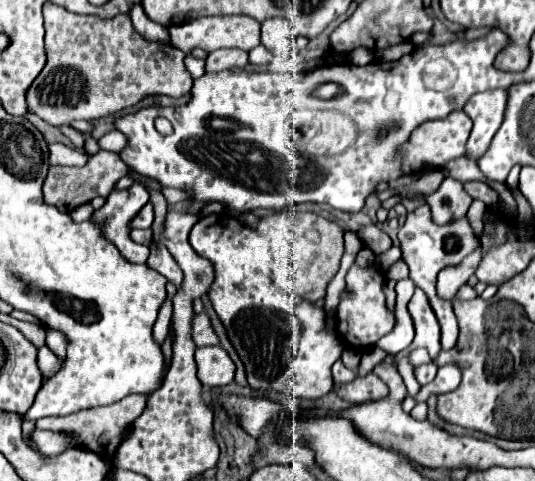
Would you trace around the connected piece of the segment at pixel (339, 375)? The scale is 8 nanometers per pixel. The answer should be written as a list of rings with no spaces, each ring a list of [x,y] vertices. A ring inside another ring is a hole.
[[[338,360],[338,362],[332,366],[332,376],[334,376],[334,382],[348,382],[348,380],[354,380],[356,372],[346,370],[346,366],[342,364],[342,360]]]

